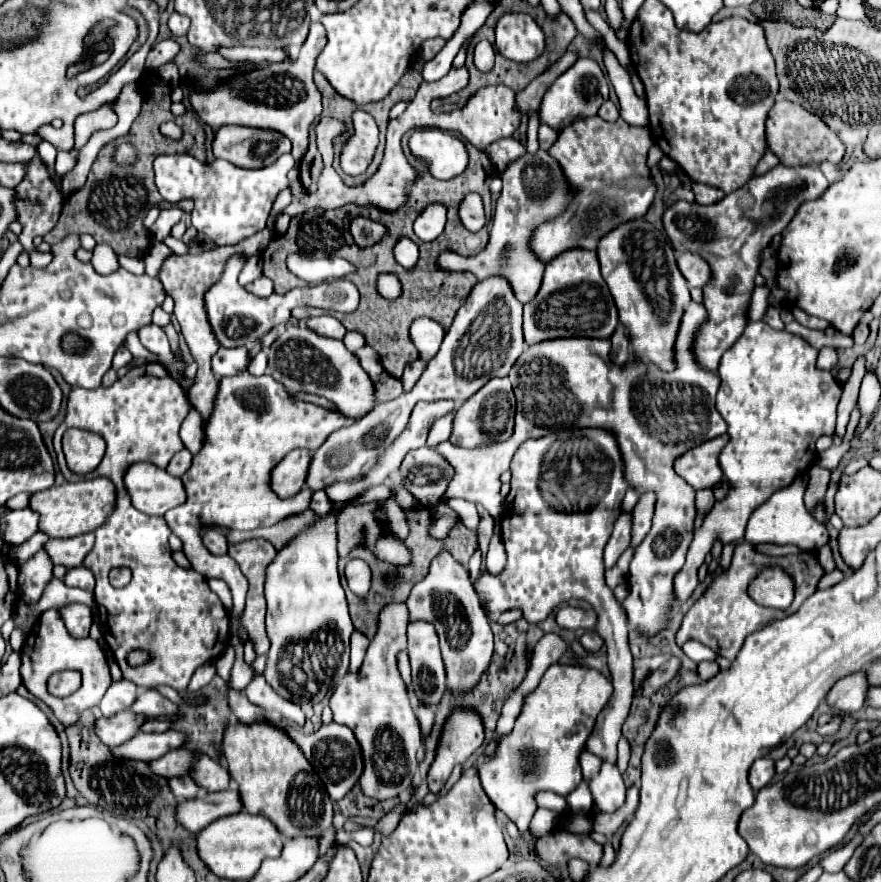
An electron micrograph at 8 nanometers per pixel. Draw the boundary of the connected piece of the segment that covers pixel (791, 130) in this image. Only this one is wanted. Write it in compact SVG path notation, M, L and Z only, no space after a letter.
M777 101L767 117L767 143L769 149L781 159L783 165L809 165L809 163L839 163L845 155L845 145L837 137L835 131L831 131L817 115L807 113L801 105L795 105L791 101Z

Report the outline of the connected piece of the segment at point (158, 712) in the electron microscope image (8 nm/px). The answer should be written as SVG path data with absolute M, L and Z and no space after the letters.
M143 689L139 691L139 697L131 709L135 713L147 715L149 719L155 719L155 717L165 717L165 715L175 715L177 705L171 703L167 697L163 697L159 691Z

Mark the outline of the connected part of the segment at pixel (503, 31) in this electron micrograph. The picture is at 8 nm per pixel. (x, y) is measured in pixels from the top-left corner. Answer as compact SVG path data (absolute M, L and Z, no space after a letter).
M527 13L503 15L497 23L495 35L499 53L511 61L525 63L543 53L543 31Z

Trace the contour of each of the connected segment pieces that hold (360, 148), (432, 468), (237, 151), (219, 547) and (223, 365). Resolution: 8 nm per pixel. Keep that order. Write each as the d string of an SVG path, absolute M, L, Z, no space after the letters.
M362 110L353 113L352 127L341 153L341 169L349 175L359 175L373 159L379 143L379 129L373 117Z
M429 447L411 451L405 457L401 471L405 475L403 481L407 491L411 491L423 505L429 507L439 503L453 477L453 467L447 465L447 461Z
M225 125L217 129L213 153L233 165L245 169L261 169L275 163L283 153L291 151L291 141L271 129L253 129L239 125Z
M209 531L205 537L203 537L203 545L213 553L213 555L225 555L227 553L227 539L217 533L217 531Z
M221 347L213 357L213 373L219 377L231 377L249 367L249 349L247 347Z

